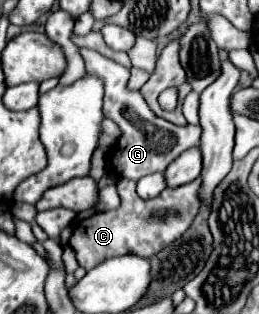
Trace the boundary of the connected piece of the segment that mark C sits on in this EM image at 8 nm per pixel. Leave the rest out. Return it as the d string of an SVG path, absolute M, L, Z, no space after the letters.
M197 177L195 181L191 181L187 185L179 185L173 189L167 187L153 199L141 199L135 191L135 181L119 179L117 191L125 193L125 201L121 203L121 207L115 211L93 213L91 217L83 219L75 227L75 231L69 239L69 245L77 253L79 265L85 269L93 269L109 257L129 255L129 253L151 259L163 247L167 247L169 243L179 239L189 229L189 225L193 223L193 219L201 207L199 205L199 187L201 187L201 177Z

